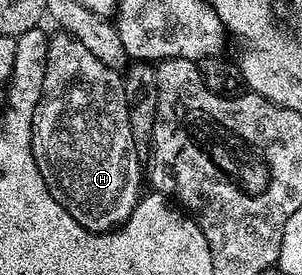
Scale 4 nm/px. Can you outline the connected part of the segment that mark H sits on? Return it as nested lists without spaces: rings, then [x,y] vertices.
[[[63,32],[53,33],[48,40],[46,76],[42,80],[42,96],[34,108],[32,121],[32,151],[38,172],[42,180],[46,180],[54,200],[58,200],[58,204],[62,204],[62,208],[66,208],[66,212],[90,232],[105,234],[107,230],[121,226],[141,201],[142,160],[130,128],[121,71],[102,64],[98,56]]]

